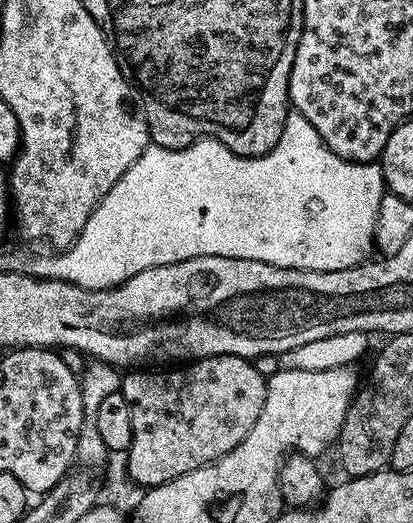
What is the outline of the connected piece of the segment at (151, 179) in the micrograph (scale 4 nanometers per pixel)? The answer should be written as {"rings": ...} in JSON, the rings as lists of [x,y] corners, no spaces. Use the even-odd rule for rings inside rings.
{"rings":[[[290,110],[289,116],[285,118],[281,140],[275,145],[275,149],[269,151],[268,155],[236,155],[226,143],[211,138],[199,139],[187,145],[186,148],[177,150],[150,145],[139,157],[139,161],[135,161],[135,165],[131,165],[131,169],[127,169],[127,173],[123,173],[119,181],[115,181],[115,185],[91,213],[87,225],[83,225],[79,237],[71,246],[64,248],[60,253],[36,256],[33,260],[33,275],[39,279],[62,279],[92,291],[108,291],[110,287],[117,287],[120,283],[125,283],[131,277],[135,277],[135,273],[143,273],[143,269],[151,269],[175,261],[187,261],[191,257],[200,255],[239,257],[251,261],[263,261],[267,265],[279,265],[287,269],[303,269],[304,271],[351,269],[355,265],[366,262],[370,258],[369,250],[371,252],[374,250],[374,235],[380,202],[383,201],[386,192],[385,178],[376,162],[352,163],[331,153],[323,137],[315,133],[315,125],[311,125],[311,121],[307,121],[307,117],[303,117],[298,111]]]}

